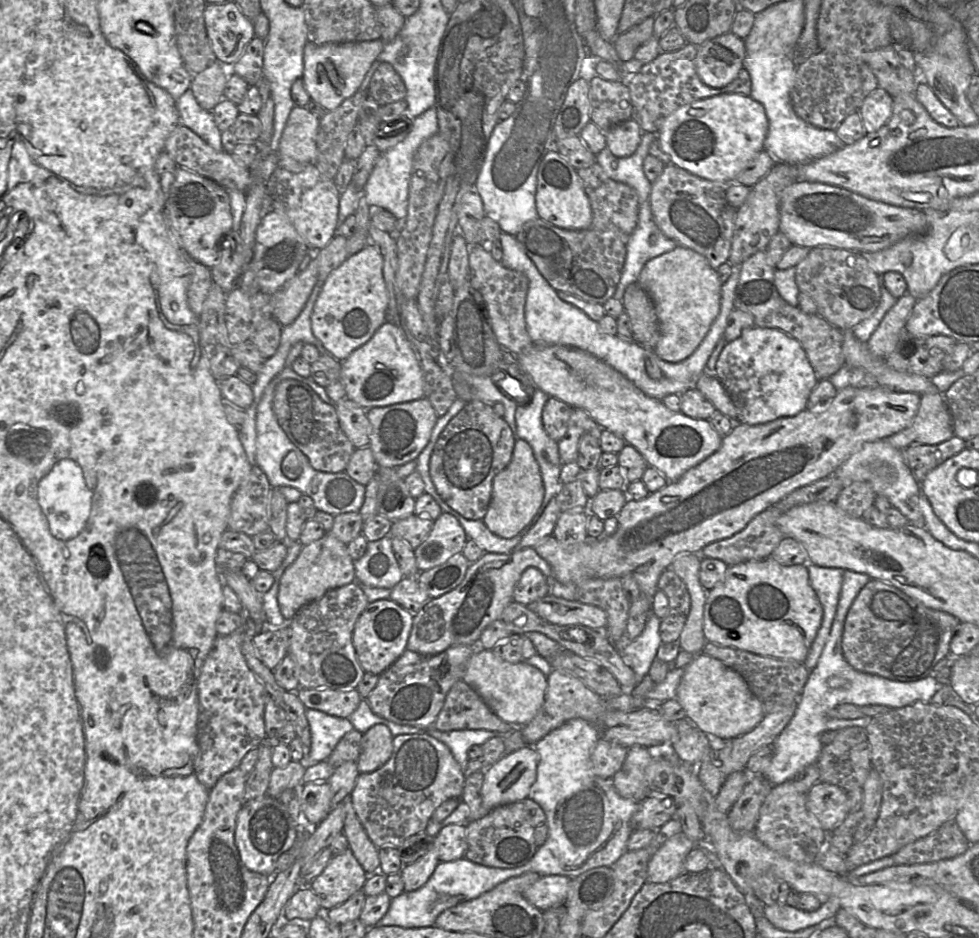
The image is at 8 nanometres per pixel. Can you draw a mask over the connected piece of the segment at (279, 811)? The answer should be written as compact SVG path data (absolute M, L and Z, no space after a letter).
M262 795L244 803L237 815L235 844L243 864L251 871L274 877L280 855L299 844L300 825L274 797Z

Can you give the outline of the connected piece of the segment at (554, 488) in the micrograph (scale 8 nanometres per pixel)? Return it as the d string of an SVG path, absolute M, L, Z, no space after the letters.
M536 388L531 401L526 405L518 405L515 410L516 437L526 441L538 463L541 473L544 497L538 512L533 516L526 527L534 520L537 522L551 499L559 492L561 487L558 444L546 433L541 414L543 406L550 396Z

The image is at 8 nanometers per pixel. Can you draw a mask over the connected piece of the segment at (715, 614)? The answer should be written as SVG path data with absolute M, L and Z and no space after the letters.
M768 557L728 567L723 580L707 592L703 632L707 642L719 646L804 663L822 617L807 565L784 566Z

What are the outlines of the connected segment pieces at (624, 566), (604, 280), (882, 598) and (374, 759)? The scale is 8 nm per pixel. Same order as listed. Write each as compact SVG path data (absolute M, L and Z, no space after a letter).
M847 387L838 391L835 397L832 399L830 406L823 411L811 412L805 409L804 411L801 411L795 416L779 418L774 421L759 425L735 423L730 433L723 437L720 448L711 456L703 460L701 463L685 472L677 481L668 482L663 488L656 492L650 493L646 498L642 500L628 499L623 505L619 514L616 516L618 526L616 531L612 535L603 536L601 538L589 538L587 536L587 540L585 540L584 542L571 546L562 546L551 535L544 538L533 548L535 552L550 565L552 576L562 584L573 584L575 586L578 586L581 582L591 578L622 578L627 574L632 574L639 586L641 593L646 595L647 598L650 600L651 612L653 597L658 590L657 584L659 577L664 570L670 568L672 561L677 556L681 555L682 553L699 552L710 543L732 537L736 533L742 531L756 515L778 503L785 496L791 494L799 488L810 485L814 482L833 475L834 472L863 444L878 440L886 440L888 437L908 427L918 412L920 401L921 395L912 392L894 391L883 387Z
M599 163L577 170L592 210L592 223L585 230L557 227L541 218L526 222L515 235L523 251L539 273L556 291L563 291L586 302L604 304L613 297L624 267L627 244L637 226L637 192L609 178Z
M871 579L859 592L845 619L842 652L856 670L910 682L929 676L936 663L950 656L950 642L960 621L924 606L887 582Z
M377 724L362 735L361 752L356 762L360 773L370 773L381 768L393 752L393 738L390 730Z

